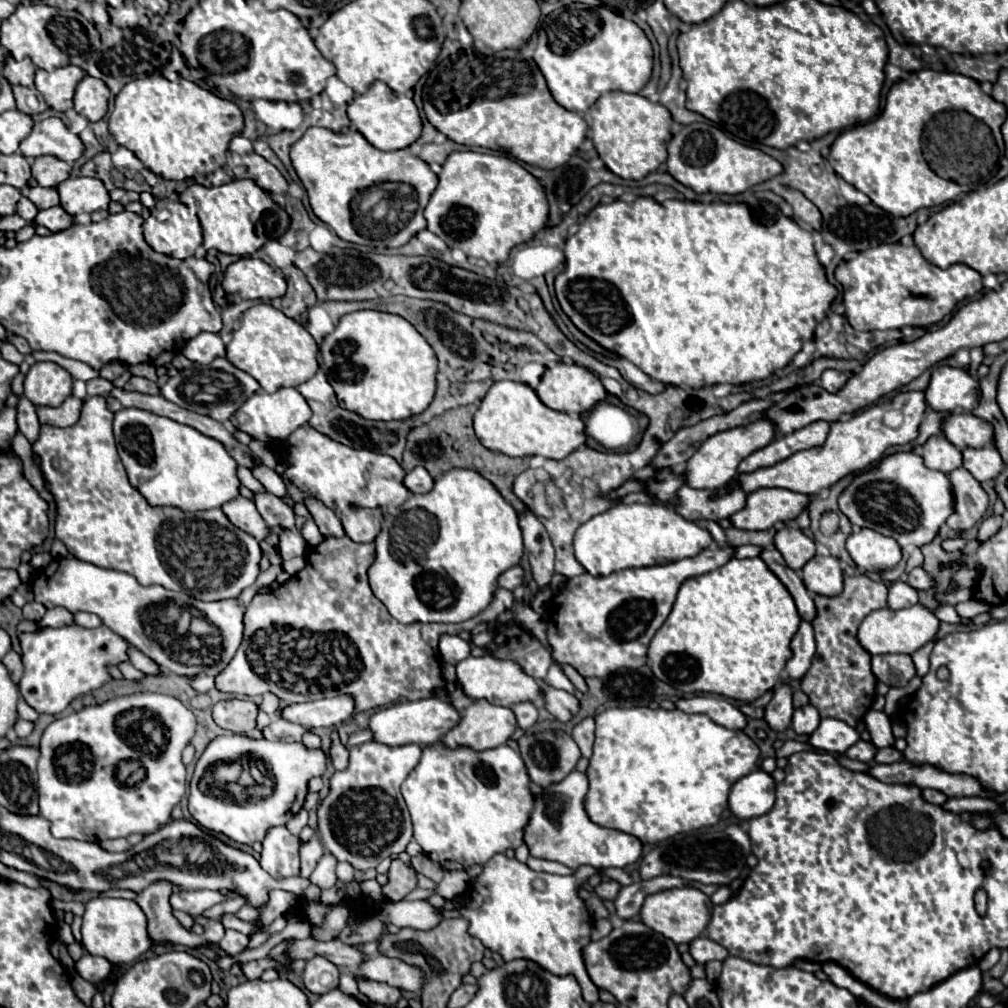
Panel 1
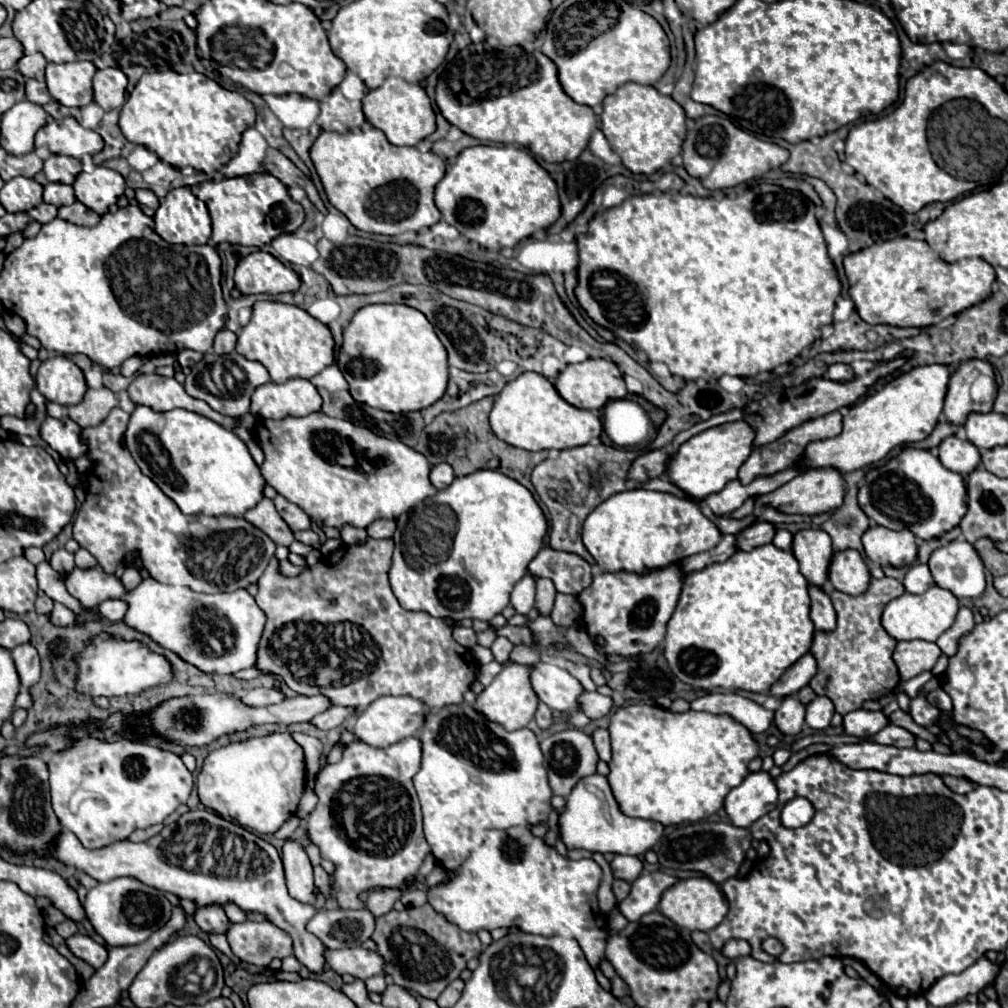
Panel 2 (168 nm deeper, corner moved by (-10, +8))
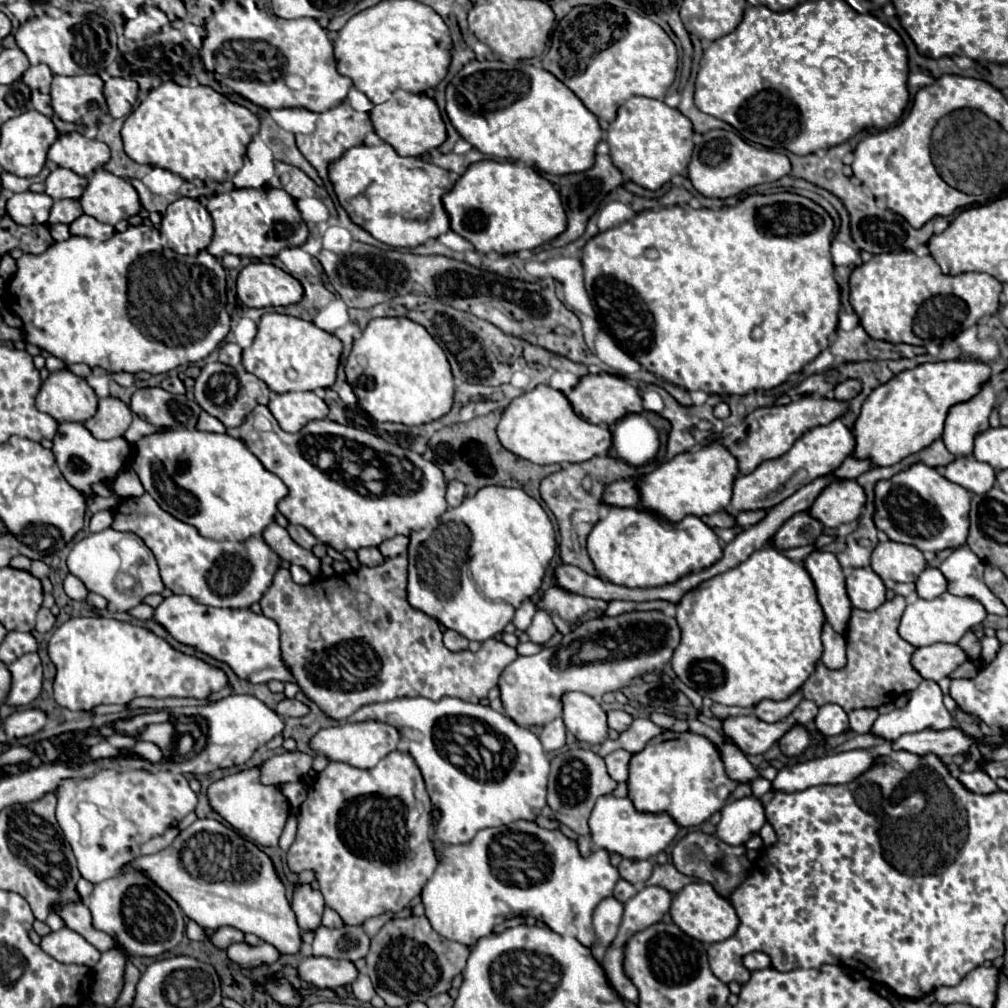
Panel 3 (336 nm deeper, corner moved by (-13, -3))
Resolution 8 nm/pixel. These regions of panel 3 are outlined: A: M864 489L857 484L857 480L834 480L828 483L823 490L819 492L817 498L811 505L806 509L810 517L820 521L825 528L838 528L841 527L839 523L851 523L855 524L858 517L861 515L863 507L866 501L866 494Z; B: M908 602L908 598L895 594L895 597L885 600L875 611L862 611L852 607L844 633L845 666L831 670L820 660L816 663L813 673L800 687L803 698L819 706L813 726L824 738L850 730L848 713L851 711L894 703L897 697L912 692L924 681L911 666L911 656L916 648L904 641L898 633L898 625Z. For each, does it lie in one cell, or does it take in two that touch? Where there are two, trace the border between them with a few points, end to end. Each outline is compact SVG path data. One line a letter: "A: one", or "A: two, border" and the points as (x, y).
A: one
B: two, border (819, 708), (823, 704), (831, 702), (838, 704), (847, 713)

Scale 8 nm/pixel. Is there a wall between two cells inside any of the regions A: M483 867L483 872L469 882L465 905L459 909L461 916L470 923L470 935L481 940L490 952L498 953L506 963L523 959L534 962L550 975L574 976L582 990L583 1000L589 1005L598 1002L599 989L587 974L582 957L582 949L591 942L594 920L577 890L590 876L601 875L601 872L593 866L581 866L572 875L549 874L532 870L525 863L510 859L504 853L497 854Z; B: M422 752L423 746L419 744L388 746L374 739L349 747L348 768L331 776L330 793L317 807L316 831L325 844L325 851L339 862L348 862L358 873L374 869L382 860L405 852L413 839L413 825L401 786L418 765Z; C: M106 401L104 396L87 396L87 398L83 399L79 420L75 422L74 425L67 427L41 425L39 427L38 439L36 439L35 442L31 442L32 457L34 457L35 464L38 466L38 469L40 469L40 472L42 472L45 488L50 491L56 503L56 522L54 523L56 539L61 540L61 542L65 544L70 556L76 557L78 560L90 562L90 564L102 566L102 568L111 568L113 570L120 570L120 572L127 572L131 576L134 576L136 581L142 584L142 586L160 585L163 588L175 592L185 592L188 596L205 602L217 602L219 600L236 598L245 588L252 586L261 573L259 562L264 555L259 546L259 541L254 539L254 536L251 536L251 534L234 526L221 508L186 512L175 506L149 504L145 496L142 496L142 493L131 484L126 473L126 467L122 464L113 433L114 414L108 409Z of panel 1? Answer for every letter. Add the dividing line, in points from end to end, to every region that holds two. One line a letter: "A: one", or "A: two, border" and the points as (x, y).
A: one
B: one
C: one

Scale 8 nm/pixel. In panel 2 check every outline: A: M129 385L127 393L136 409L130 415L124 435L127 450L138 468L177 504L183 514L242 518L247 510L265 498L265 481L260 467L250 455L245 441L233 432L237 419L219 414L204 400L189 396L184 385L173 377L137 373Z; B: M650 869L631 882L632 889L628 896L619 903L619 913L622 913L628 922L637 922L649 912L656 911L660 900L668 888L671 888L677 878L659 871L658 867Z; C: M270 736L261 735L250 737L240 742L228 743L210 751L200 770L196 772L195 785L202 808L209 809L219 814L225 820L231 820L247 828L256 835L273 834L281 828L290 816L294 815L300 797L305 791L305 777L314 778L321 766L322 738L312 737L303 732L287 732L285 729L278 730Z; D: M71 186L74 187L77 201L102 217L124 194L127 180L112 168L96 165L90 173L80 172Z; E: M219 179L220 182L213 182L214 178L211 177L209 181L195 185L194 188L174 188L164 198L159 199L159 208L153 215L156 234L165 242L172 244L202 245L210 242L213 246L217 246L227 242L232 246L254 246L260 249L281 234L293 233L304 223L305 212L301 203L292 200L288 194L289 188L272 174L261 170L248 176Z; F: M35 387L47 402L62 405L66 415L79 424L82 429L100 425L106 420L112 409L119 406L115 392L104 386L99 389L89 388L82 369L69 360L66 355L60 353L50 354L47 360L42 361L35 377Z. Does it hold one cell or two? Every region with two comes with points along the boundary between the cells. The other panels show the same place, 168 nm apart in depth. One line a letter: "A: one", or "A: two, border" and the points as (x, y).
A: two, border (136, 405), (147, 405), (155, 411), (182, 407), (232, 429)
B: one
C: two, border (291, 733), (291, 737), (303, 751), (305, 776)
D: one
E: two, border (194, 188), (194, 194), (205, 205), (210, 217), (210, 241)
F: two, border (88, 387), (80, 401), (69, 405), (65, 409)

